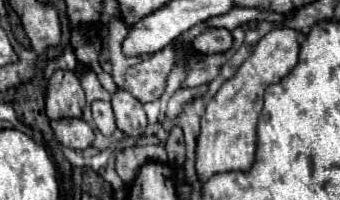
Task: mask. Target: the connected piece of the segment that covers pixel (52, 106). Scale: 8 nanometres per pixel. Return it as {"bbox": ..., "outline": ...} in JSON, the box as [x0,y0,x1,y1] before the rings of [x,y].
{"bbox":[47,71,85,117],"outline":[[[55,71],[47,85],[47,117],[81,117],[85,107],[85,93],[79,77],[71,71]]]}

